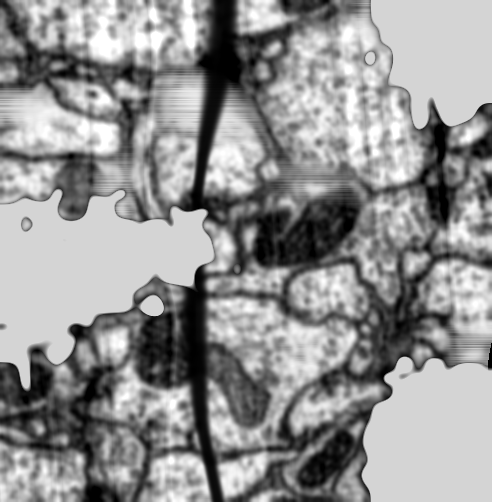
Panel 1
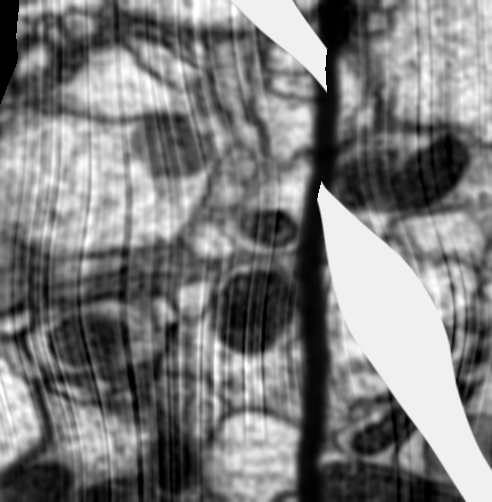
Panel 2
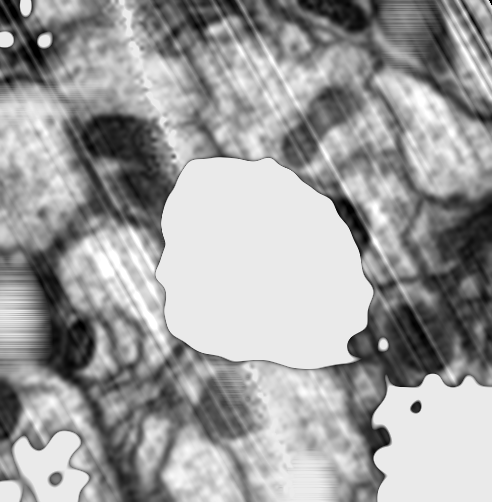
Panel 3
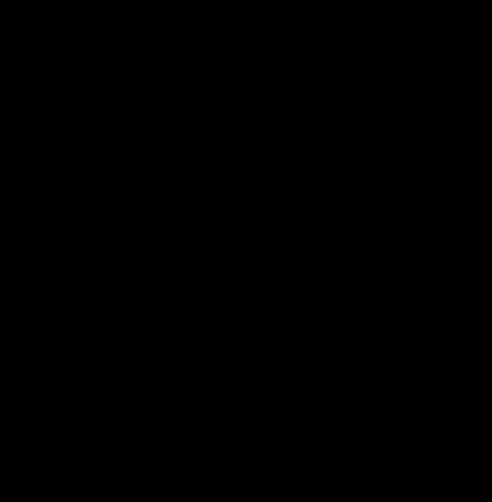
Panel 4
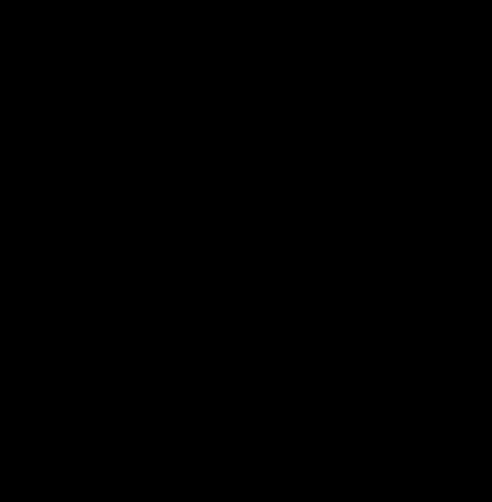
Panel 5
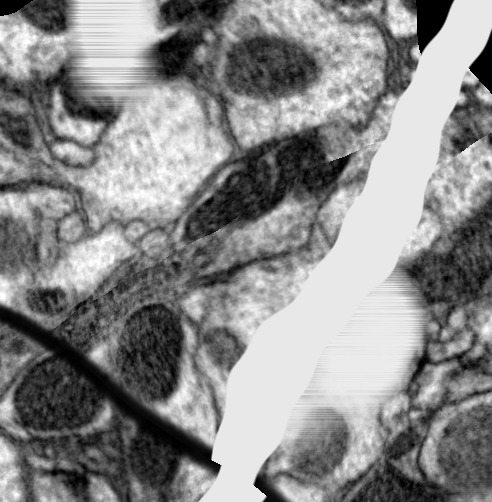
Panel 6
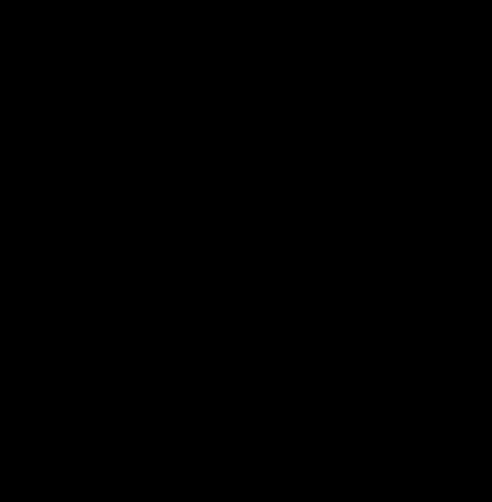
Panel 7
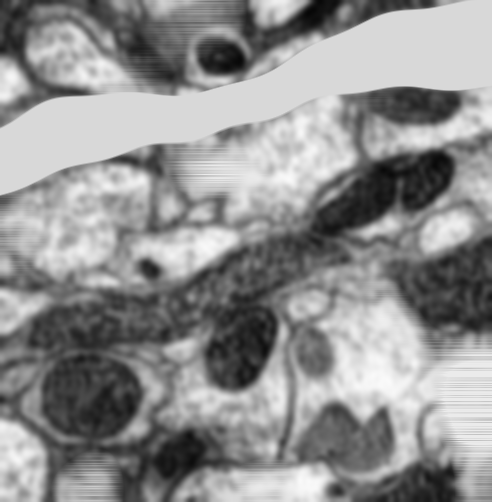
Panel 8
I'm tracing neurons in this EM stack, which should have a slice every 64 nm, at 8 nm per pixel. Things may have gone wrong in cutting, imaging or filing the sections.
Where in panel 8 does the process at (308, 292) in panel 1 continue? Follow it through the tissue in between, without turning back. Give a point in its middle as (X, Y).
(455, 225)

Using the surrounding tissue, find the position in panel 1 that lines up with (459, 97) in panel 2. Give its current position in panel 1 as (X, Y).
(351, 142)

